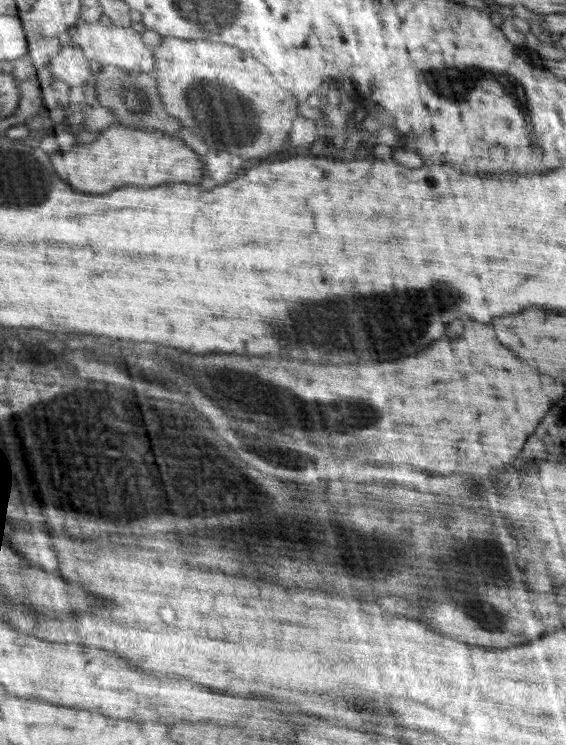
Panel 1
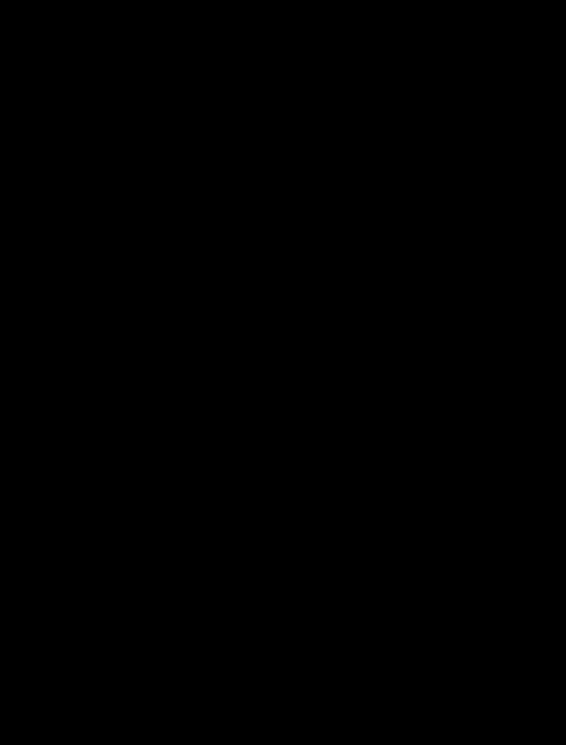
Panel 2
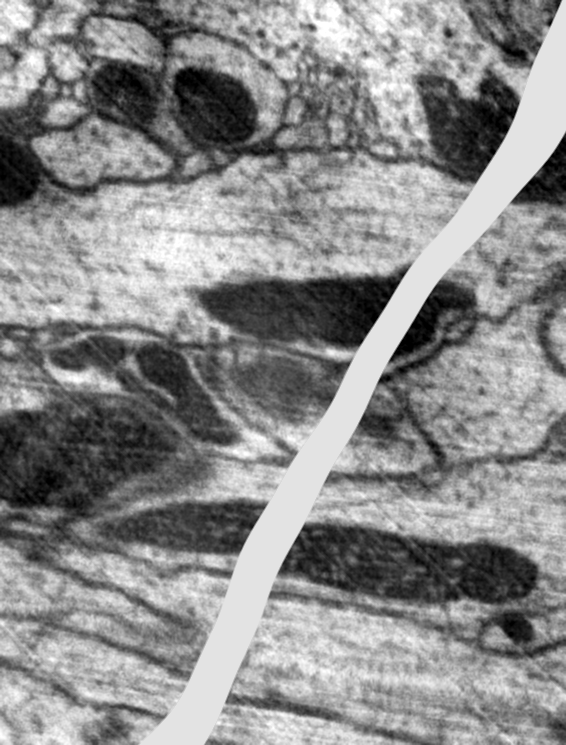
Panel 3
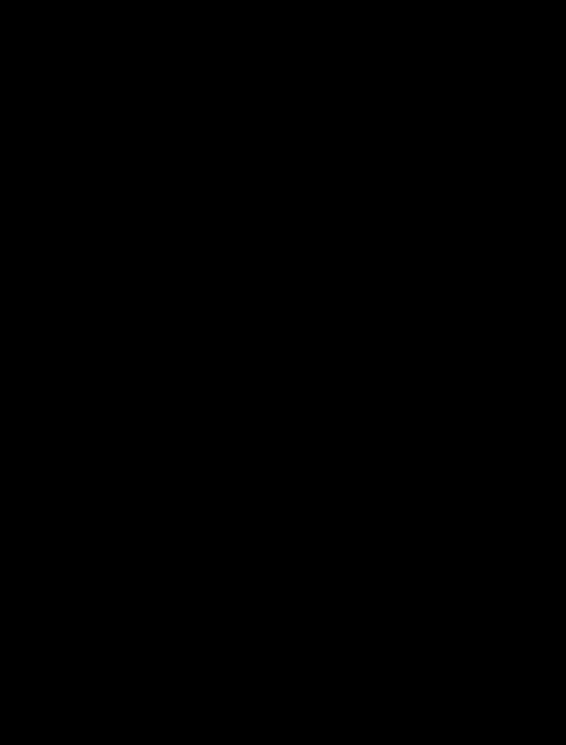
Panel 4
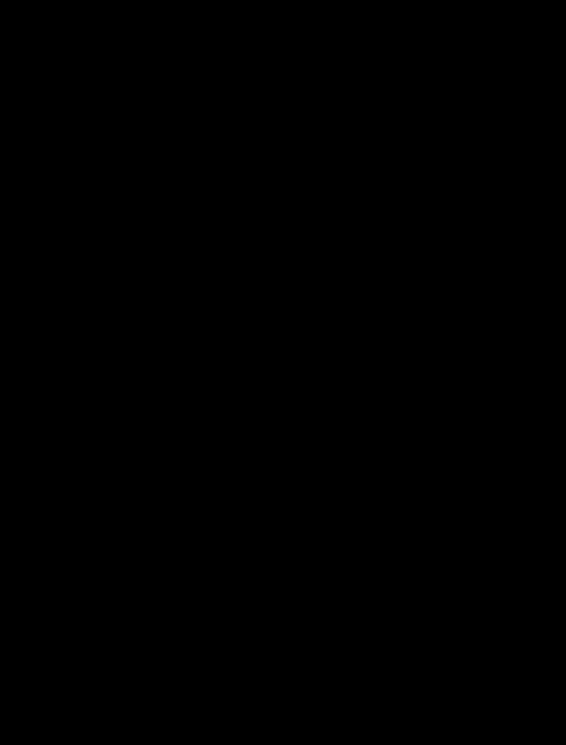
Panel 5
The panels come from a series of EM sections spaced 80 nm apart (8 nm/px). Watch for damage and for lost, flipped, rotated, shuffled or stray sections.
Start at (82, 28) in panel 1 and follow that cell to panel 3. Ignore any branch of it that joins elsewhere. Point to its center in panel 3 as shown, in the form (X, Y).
(118, 39)

